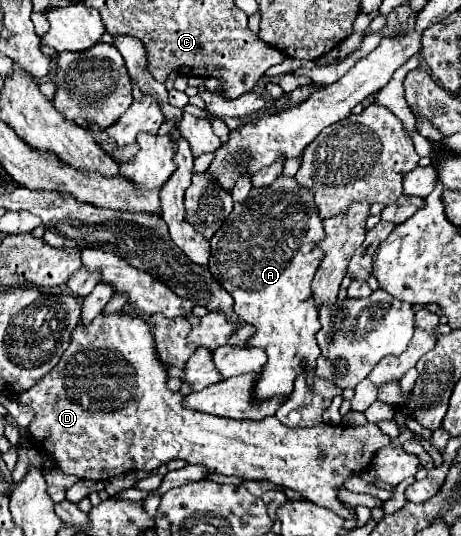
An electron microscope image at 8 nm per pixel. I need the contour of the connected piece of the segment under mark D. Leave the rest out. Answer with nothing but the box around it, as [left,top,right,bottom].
[16,315,390,517]

